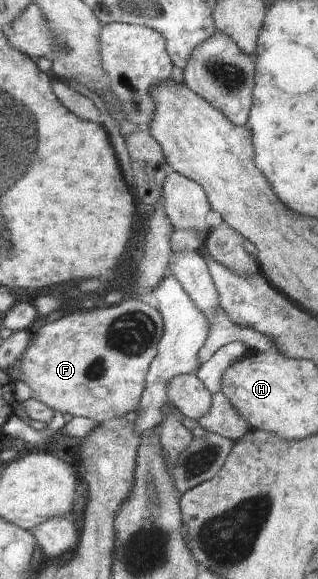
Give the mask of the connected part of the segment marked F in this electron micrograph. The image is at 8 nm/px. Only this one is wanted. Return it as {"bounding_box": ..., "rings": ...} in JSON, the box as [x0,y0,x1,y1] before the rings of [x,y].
{"bounding_box":[20,299,164,424],"rings":[[[127,299],[127,301],[123,301],[123,303],[120,302],[115,306],[101,308],[95,307],[89,310],[77,307],[77,309],[74,309],[71,311],[71,313],[66,313],[64,317],[61,317],[61,319],[57,319],[52,323],[43,325],[37,331],[37,333],[33,335],[31,343],[26,347],[26,350],[20,359],[22,365],[21,380],[29,385],[29,387],[32,389],[32,397],[34,399],[45,403],[45,405],[47,405],[47,407],[51,408],[53,411],[55,409],[61,411],[63,414],[70,413],[73,416],[94,419],[100,424],[104,421],[123,418],[130,411],[135,411],[138,409],[138,403],[140,402],[144,390],[146,375],[152,359],[155,357],[155,355],[157,355],[158,343],[162,338],[163,332],[164,323],[159,310],[157,308],[149,306],[149,304],[139,299]]]}

